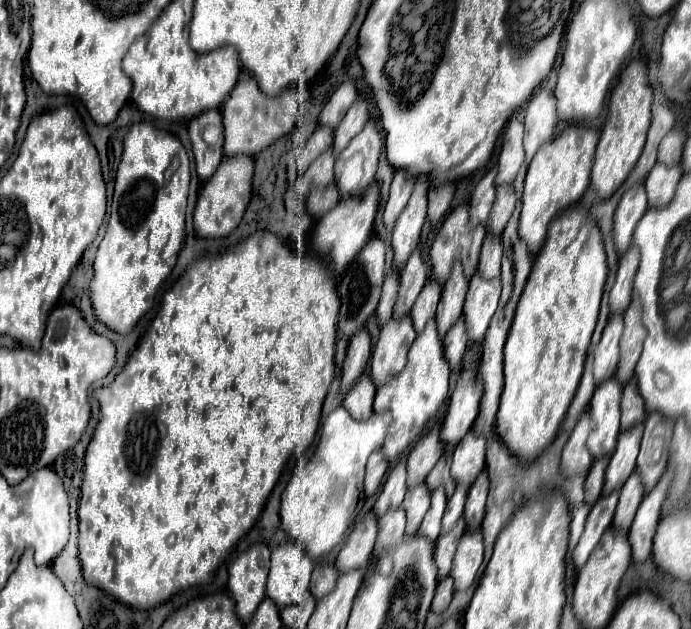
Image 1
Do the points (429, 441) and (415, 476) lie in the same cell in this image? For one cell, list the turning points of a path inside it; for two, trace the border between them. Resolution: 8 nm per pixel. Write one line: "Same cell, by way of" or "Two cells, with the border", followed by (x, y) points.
Same cell, by way of (414, 465)

